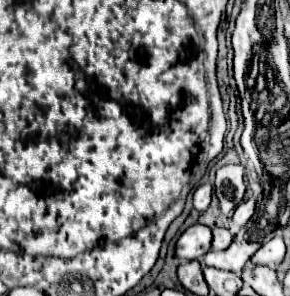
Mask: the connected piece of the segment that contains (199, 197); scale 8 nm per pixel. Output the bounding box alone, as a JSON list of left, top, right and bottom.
[193,184,213,210]

